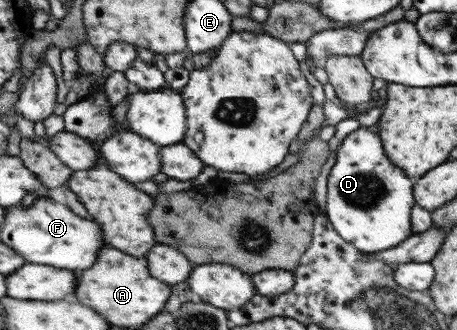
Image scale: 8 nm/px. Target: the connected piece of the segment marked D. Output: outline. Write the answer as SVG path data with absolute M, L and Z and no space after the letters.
M356 127L344 137L335 151L334 164L326 177L326 206L322 212L342 240L356 248L358 252L378 253L403 243L411 236L410 210L415 204L412 195L413 179L409 178L384 155L381 139L371 128Z

